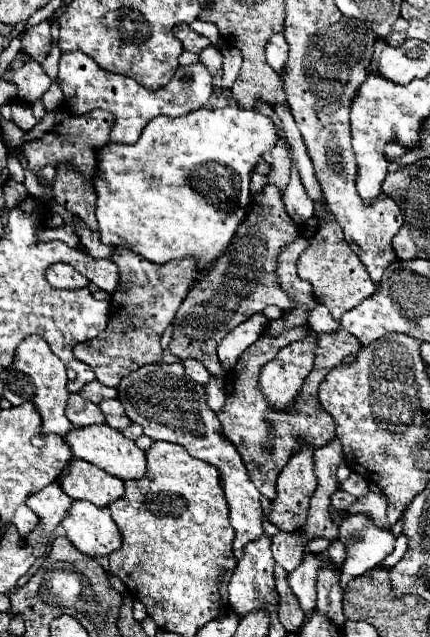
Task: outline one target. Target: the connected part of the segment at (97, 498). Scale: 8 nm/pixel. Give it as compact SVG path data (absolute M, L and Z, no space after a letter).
M72 459L62 475L62 489L70 499L84 499L96 507L108 507L124 495L124 481L82 459Z

